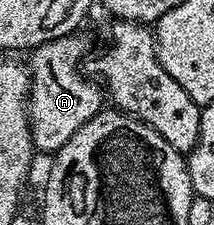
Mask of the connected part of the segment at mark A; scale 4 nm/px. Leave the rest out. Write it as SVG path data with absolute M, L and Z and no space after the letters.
M72 33L42 43L30 52L29 74L31 77L31 94L29 96L29 114L31 117L31 139L36 152L54 153L105 107L105 91L94 78L86 79L79 75L79 58L87 51L87 43L82 34Z

